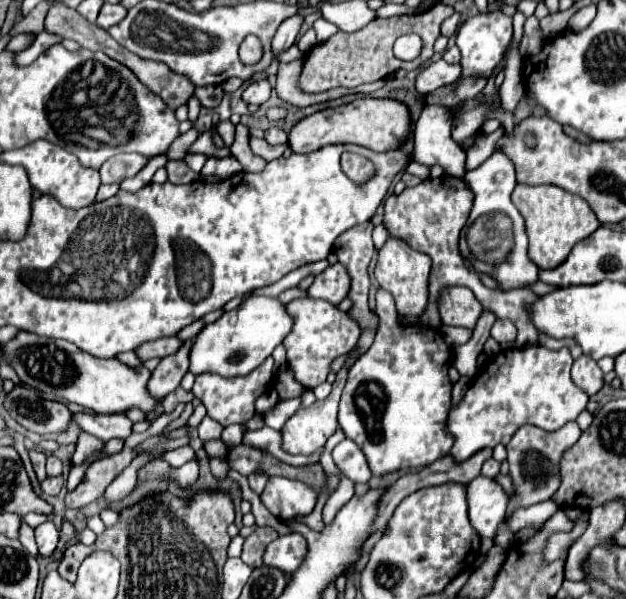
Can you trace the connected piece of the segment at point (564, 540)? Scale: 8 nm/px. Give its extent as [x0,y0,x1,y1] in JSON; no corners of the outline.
[543,514,589,562]

